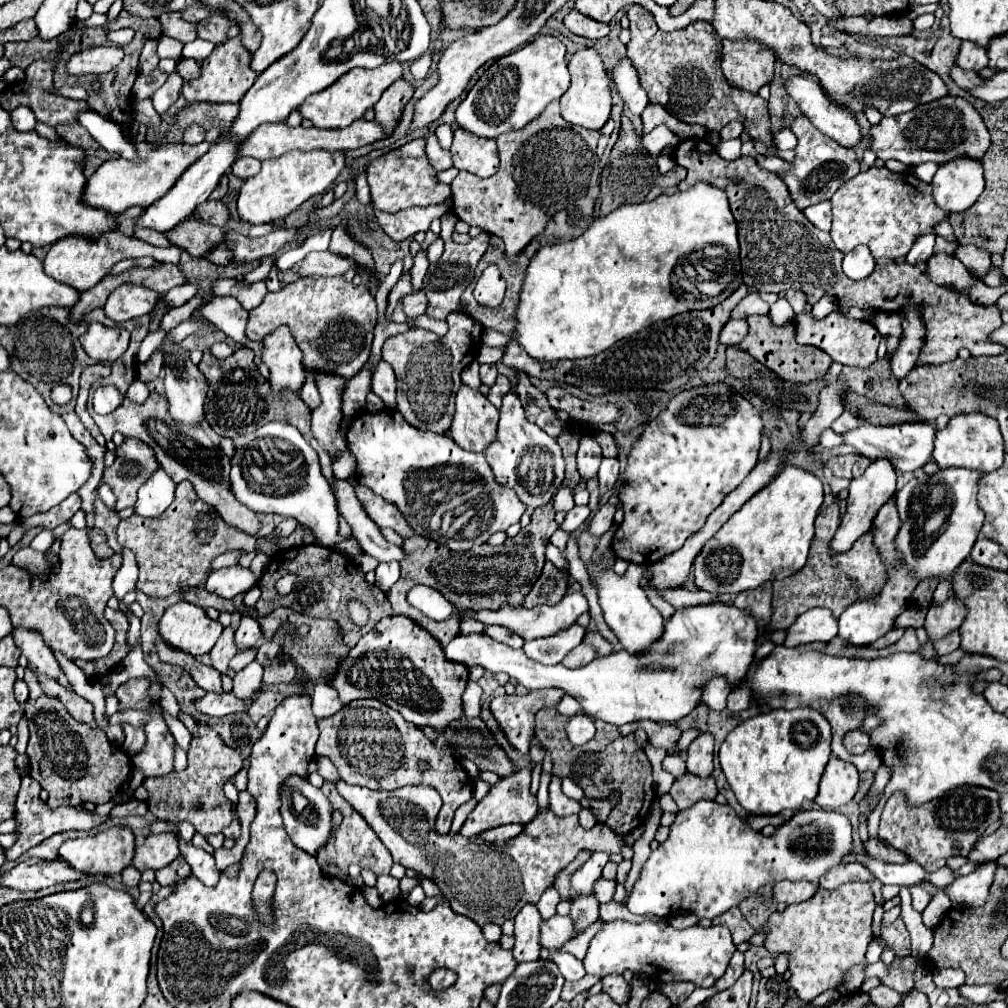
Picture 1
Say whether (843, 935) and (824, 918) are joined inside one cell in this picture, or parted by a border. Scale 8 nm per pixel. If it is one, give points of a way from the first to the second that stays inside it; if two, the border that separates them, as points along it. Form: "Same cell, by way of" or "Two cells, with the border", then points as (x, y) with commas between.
Same cell, by way of (827, 934)

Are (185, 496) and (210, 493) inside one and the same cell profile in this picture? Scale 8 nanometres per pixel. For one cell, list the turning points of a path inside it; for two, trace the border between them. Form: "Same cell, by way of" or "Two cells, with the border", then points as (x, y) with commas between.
Two cells, with the border (177, 482), (191, 482), (200, 500), (203, 500), (208, 506), (215, 508), (216, 512), (220, 513), (222, 520), (225, 520), (226, 524), (232, 527)

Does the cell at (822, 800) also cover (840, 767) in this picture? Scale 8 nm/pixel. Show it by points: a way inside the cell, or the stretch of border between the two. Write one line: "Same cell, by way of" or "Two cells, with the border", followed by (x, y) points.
Same cell, by way of (837, 782)

